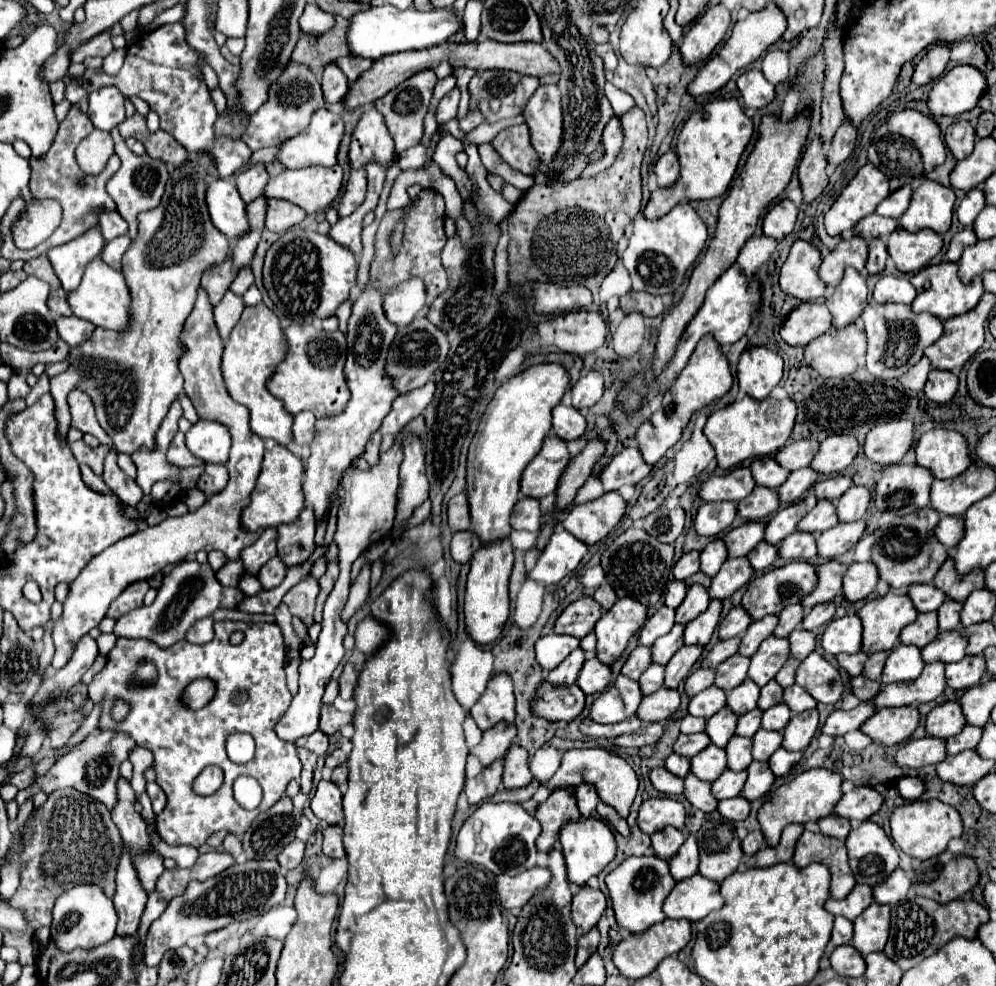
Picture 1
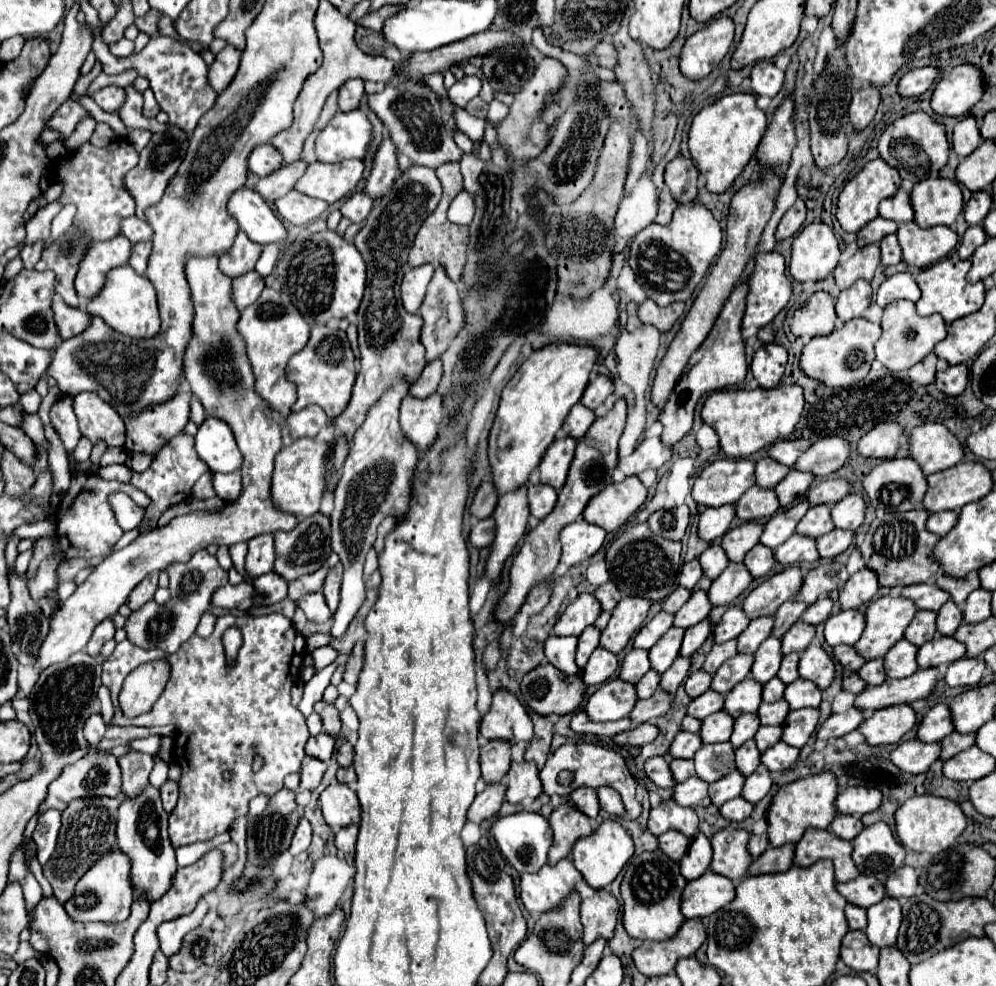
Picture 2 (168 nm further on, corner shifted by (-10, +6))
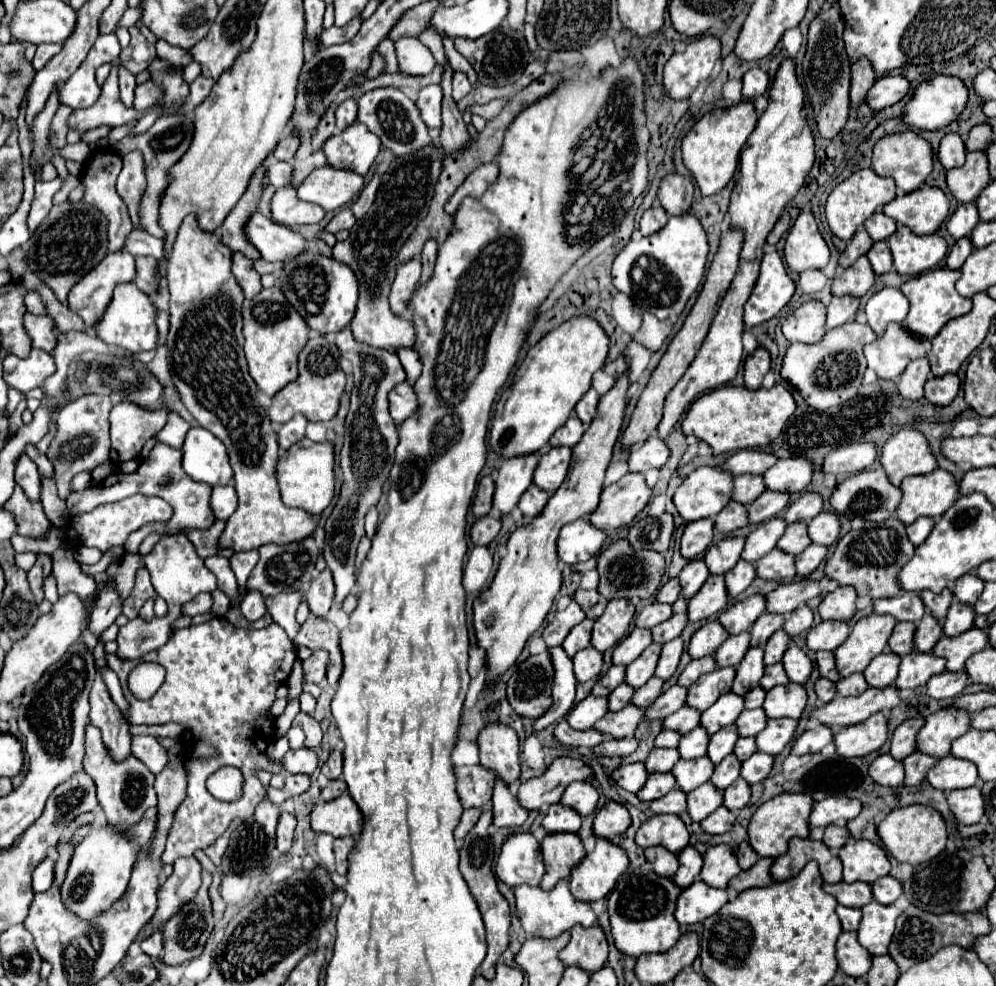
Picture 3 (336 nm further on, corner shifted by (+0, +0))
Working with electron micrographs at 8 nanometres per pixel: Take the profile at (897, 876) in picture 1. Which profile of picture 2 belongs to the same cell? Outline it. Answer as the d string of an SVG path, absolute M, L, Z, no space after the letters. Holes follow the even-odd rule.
M902 866L898 868L898 872L894 872L888 882L886 882L886 894L898 900L906 900L910 896L914 896L914 890L918 886L918 876L916 870L910 866Z

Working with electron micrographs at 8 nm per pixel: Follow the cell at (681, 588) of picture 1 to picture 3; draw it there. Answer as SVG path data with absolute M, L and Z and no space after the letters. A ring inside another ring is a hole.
M652 602L650 606L646 606L638 620L636 620L636 626L640 628L654 628L658 626L660 622L668 620L672 616L672 606L670 604L660 604L660 602Z

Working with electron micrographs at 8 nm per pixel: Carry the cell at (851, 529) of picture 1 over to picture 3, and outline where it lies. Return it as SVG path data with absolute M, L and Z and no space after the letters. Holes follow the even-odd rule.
M810 544L802 554L796 556L796 570L798 570L798 576L810 576L818 566L820 562L826 558L826 552L828 552L828 546L820 546L820 544Z

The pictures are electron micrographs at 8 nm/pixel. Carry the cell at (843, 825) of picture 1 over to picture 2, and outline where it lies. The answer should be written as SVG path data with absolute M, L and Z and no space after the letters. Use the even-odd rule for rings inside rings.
M836 814L834 820L832 820L832 824L830 824L830 830L836 836L840 836L842 840L854 840L862 828L864 826L862 826L860 818L846 816L846 814Z

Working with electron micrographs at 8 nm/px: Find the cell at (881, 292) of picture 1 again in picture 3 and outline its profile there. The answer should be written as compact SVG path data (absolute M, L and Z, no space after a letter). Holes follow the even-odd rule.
M884 288L870 296L866 302L868 324L876 334L882 334L888 322L902 324L908 316L908 298L900 288Z

